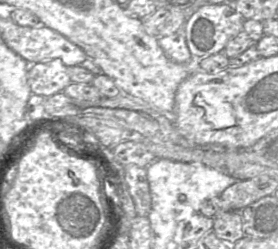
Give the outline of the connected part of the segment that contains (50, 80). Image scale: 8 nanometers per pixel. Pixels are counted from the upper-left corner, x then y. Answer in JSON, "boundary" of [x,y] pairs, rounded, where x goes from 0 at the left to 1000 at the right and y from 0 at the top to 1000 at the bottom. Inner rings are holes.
{"boundary":[[[216,241],[104,261],[97,321],[115,382],[162,394],[227,369],[255,337],[248,273]]]}

